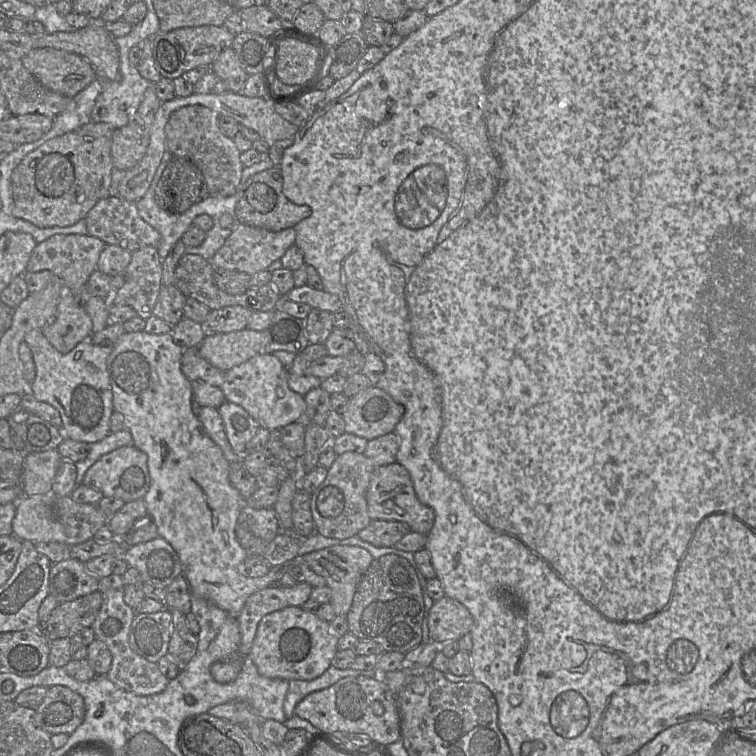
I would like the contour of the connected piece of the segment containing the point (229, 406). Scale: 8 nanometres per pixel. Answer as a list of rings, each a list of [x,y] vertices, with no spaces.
[[[225,401],[218,412],[222,417],[225,433],[232,449],[246,454],[246,447],[260,426],[241,406]]]

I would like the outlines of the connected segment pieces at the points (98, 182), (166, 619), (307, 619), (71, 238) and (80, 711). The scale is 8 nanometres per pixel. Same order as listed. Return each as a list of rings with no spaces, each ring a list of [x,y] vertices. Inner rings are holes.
[[[93,122],[54,137],[26,155],[13,170],[13,215],[40,228],[71,226],[84,219],[92,207],[112,193],[112,135],[114,128]]]
[[[168,609],[155,613],[135,613],[129,633],[130,647],[141,657],[157,664],[168,652],[171,624]]]
[[[291,606],[264,616],[259,622],[253,641],[250,658],[261,676],[282,680],[314,680],[321,676],[330,666],[338,652],[338,639],[330,630],[329,623],[302,607]]]
[[[56,234],[37,243],[32,251],[26,272],[50,271],[64,285],[67,292],[78,294],[87,286],[90,275],[97,269],[99,256],[106,244],[87,234]]]
[[[65,686],[46,688],[45,697],[35,710],[37,721],[51,735],[70,735],[84,721],[86,708],[83,698]]]

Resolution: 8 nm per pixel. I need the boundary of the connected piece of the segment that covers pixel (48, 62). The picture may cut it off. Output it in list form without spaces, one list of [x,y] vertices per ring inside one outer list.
[[[38,48],[24,55],[21,61],[44,87],[71,98],[97,78],[85,58],[65,50]]]

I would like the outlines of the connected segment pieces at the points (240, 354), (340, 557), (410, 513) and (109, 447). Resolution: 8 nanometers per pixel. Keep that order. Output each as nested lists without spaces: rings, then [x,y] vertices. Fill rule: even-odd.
[[[249,328],[229,333],[207,333],[198,352],[202,358],[223,372],[263,352],[267,330]]]
[[[335,545],[305,554],[303,560],[313,572],[326,580],[326,586],[332,591],[330,603],[334,608],[336,616],[346,616],[351,608],[356,588],[374,558],[364,548],[358,546]]]
[[[397,461],[374,468],[366,500],[371,520],[401,521],[408,524],[413,532],[424,535],[428,535],[433,527],[434,510],[418,500],[408,470]]]
[[[127,429],[118,432],[109,433],[100,441],[90,445],[88,456],[80,462],[75,463],[76,466],[76,483],[82,484],[83,478],[87,470],[103,455],[123,446],[134,445],[131,433]]]

